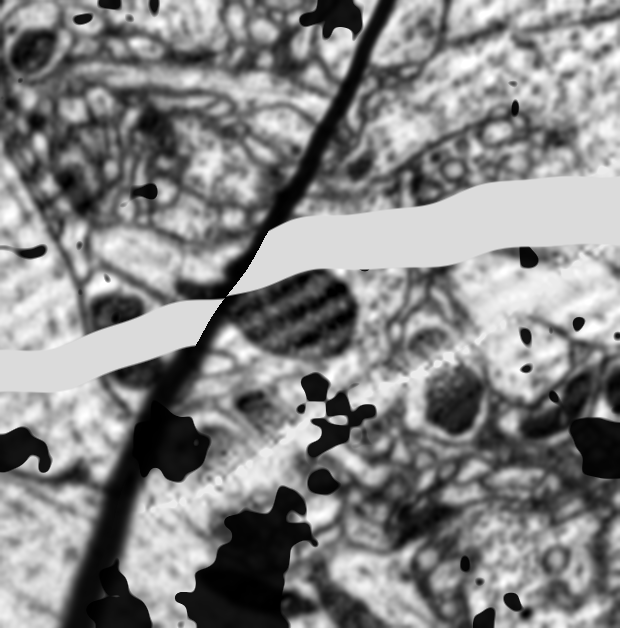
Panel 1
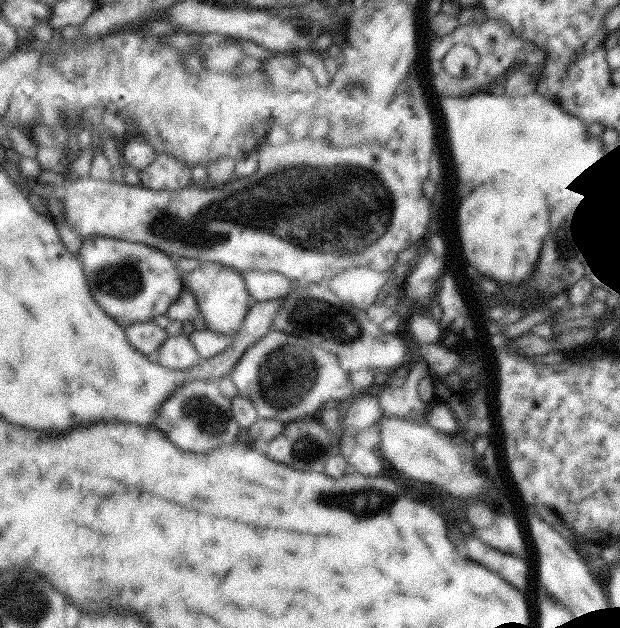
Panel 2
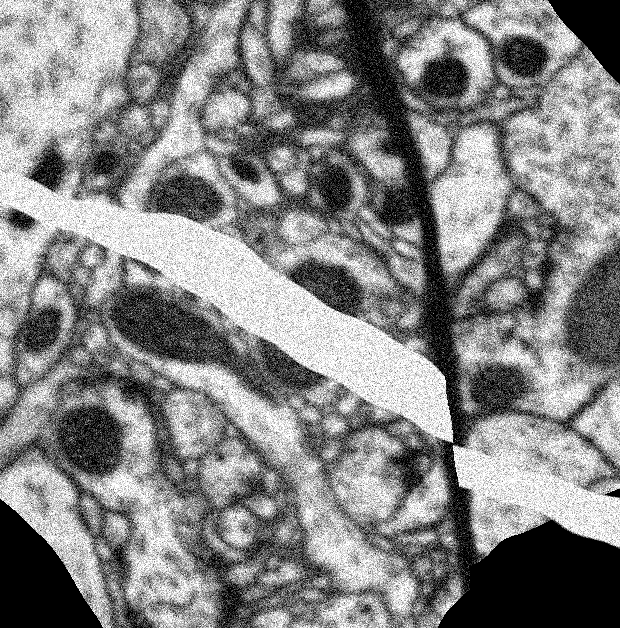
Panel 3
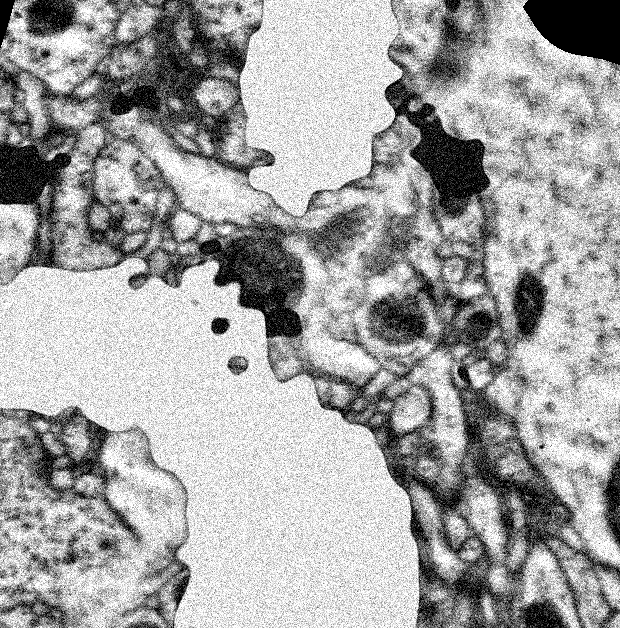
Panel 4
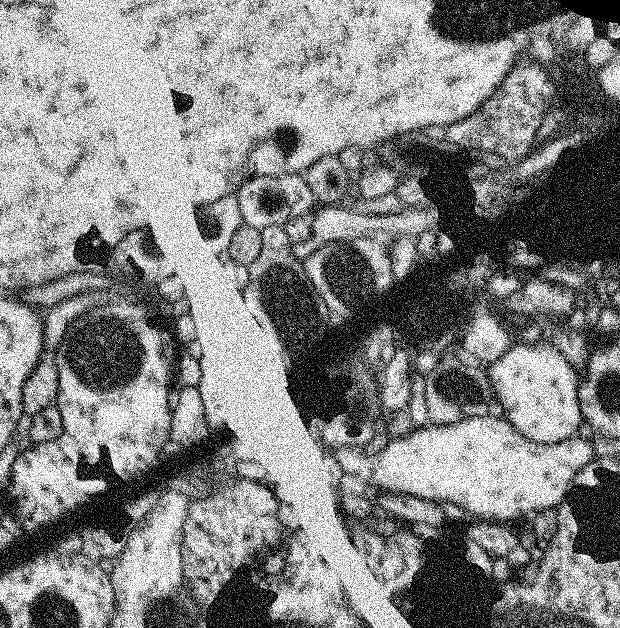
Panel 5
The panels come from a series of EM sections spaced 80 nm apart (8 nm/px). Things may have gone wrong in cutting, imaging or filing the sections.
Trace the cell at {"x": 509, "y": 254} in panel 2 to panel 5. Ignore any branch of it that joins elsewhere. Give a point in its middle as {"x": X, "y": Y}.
{"x": 538, "y": 389}

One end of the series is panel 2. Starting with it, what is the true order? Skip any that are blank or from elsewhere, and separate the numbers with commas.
2, 1, 4, 3, 5

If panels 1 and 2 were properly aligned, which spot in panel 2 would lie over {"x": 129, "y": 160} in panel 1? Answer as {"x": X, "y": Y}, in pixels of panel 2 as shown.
{"x": 100, "y": 128}

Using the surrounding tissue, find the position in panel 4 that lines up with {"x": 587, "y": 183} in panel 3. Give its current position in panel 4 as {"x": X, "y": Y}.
{"x": 51, "y": 521}

